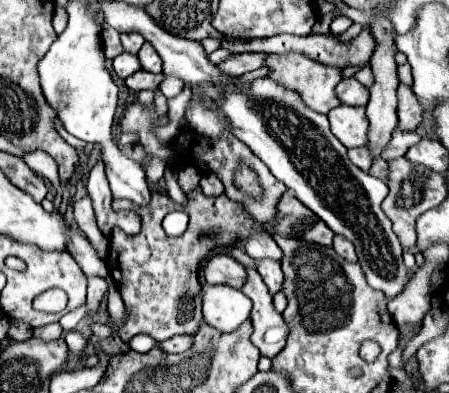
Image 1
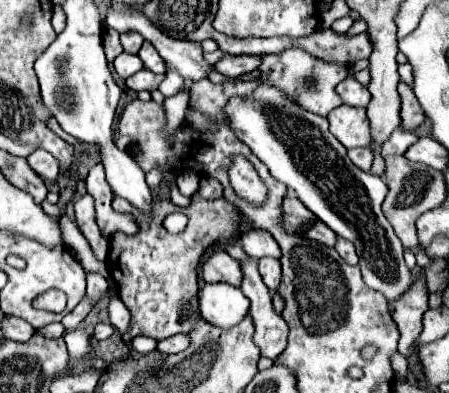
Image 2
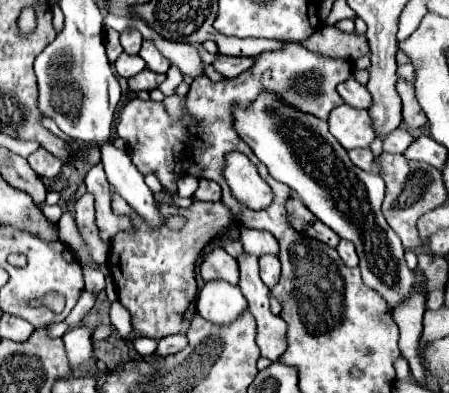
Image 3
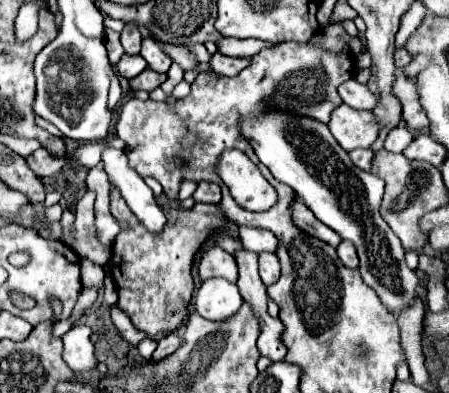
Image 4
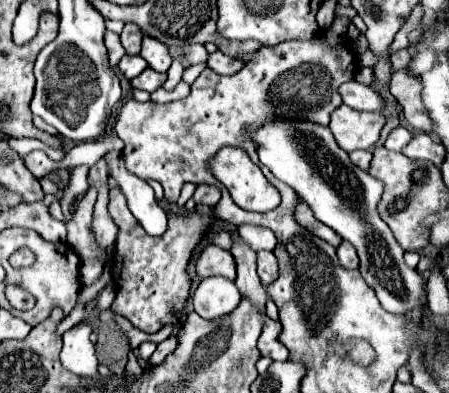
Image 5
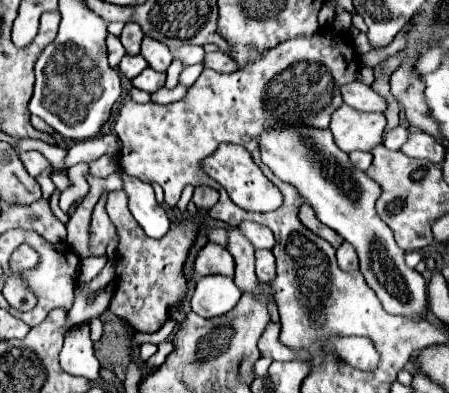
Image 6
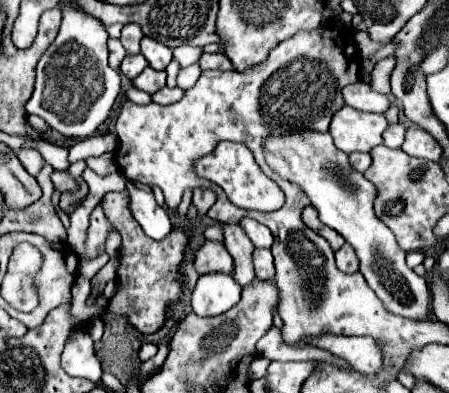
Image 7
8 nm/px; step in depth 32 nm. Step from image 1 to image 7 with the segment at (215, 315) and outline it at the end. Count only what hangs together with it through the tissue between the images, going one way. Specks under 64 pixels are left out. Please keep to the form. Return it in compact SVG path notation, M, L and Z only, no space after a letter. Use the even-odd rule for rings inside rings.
M202 274L192 292L192 308L200 316L218 316L240 300L240 292L242 288L232 274Z

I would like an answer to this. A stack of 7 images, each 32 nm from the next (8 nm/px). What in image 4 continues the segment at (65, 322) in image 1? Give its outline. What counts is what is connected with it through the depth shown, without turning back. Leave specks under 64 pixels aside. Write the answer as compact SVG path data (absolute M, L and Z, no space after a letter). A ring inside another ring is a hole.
M85 288L80 292L77 303L72 311L70 320L76 322L78 321L85 312L93 305L98 297L98 288Z

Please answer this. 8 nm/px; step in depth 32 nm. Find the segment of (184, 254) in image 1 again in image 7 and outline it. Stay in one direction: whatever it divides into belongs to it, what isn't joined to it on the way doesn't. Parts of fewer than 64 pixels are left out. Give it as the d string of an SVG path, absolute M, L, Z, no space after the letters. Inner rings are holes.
M108 192L102 198L102 208L110 224L122 236L122 246L120 246L122 262L120 262L120 268L116 270L116 282L120 284L120 290L110 300L108 310L112 314L126 316L130 324L142 334L154 334L164 326L166 304L176 302L182 294L178 266L182 262L182 254L188 244L188 236L182 230L174 230L160 242L148 238L138 226L138 222L134 220L134 216L130 214L126 192Z

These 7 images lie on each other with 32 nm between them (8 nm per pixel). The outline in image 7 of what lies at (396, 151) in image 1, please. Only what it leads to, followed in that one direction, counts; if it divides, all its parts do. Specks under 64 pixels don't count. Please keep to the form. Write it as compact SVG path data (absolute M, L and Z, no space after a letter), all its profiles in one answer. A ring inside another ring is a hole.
M402 124L388 126L388 130L384 132L384 144L388 148L400 148L404 142L404 132L406 132L406 128Z

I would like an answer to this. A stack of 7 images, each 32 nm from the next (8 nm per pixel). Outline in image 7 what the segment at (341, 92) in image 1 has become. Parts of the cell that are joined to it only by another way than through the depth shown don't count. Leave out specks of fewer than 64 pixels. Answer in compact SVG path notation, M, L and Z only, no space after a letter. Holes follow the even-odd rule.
M356 82L356 84L350 84L348 88L344 88L344 100L348 106L352 106L356 110L376 112L376 114L384 114L392 106L392 102L386 94L376 92L366 82Z

